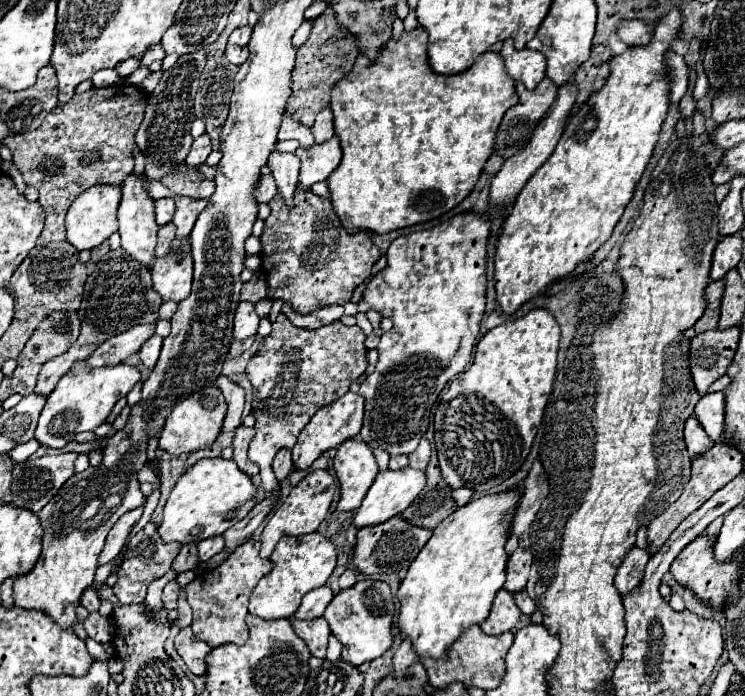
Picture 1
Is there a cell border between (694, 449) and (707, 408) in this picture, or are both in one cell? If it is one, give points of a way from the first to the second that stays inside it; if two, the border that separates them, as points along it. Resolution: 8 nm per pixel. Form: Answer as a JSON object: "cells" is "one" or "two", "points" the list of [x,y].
{"cells":"two","points":[[693,414],[713,442]]}

